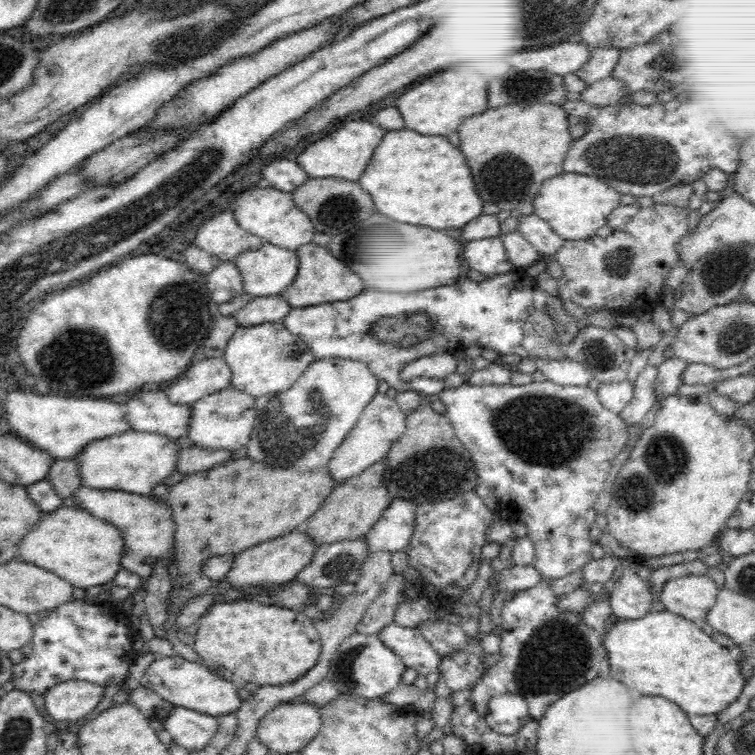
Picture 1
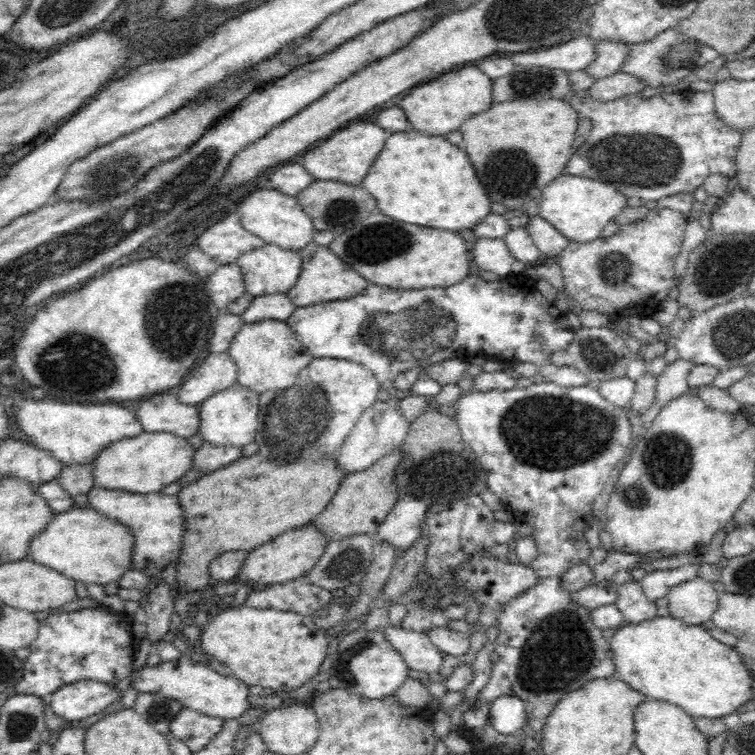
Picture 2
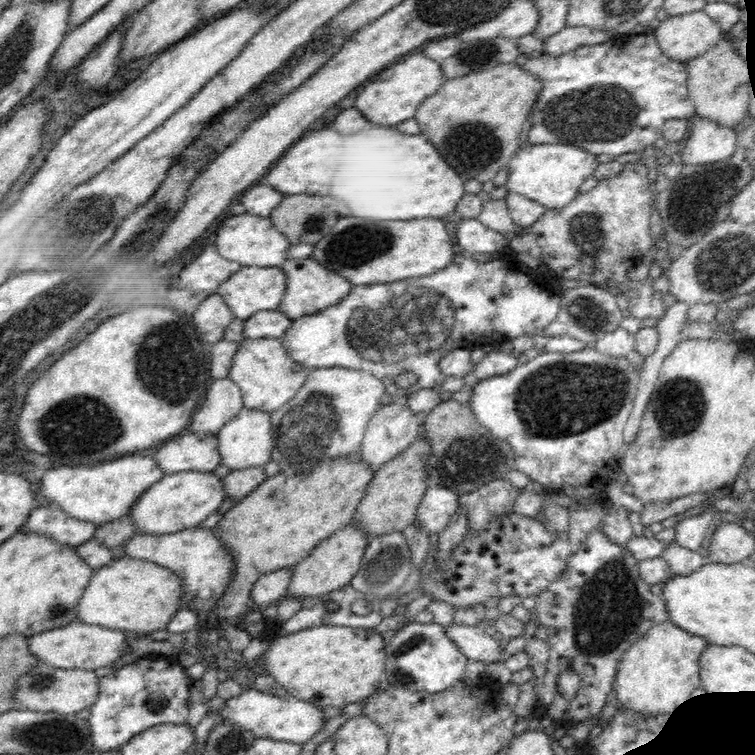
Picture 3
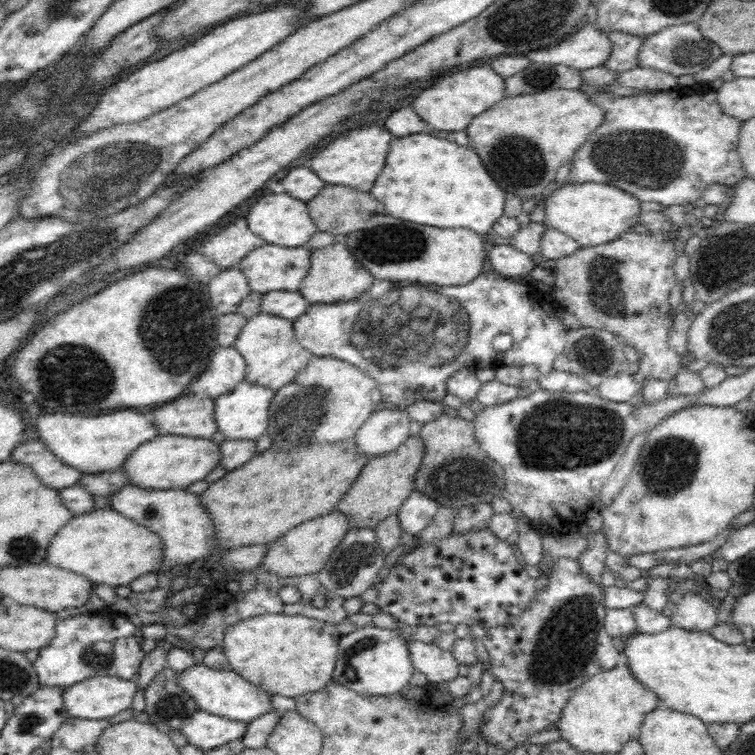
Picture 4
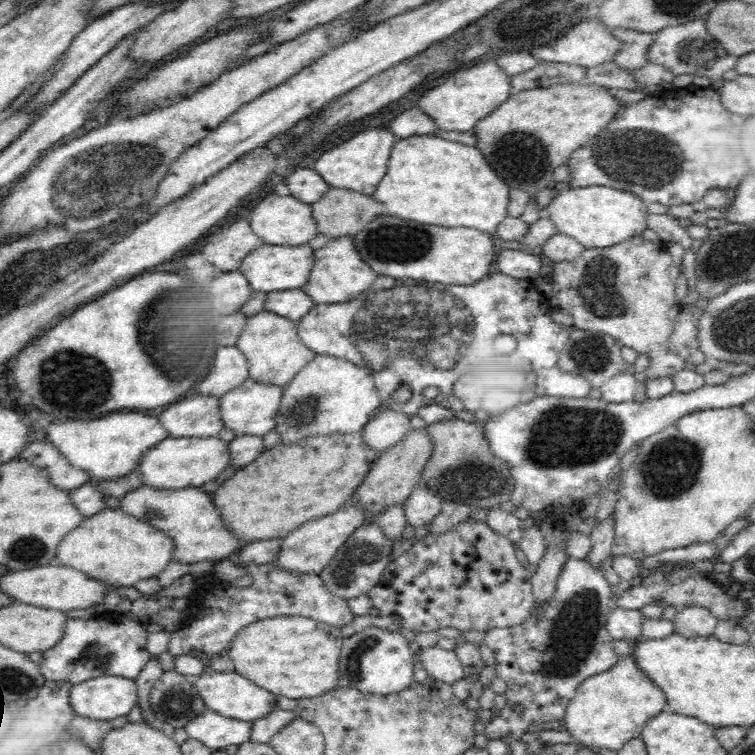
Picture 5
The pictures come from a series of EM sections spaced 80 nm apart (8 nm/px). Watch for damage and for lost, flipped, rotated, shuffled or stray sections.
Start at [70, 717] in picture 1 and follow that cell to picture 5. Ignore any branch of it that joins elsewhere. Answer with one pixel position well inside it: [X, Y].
[106, 698]

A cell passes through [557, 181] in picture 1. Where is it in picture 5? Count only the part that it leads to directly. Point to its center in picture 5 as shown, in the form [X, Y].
[598, 217]

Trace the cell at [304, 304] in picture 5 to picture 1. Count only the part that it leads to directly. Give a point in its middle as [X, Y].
[258, 311]

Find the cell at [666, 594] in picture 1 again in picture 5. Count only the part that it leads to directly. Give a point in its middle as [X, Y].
[692, 620]

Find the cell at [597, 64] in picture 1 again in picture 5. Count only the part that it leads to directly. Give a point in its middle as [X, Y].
[632, 56]

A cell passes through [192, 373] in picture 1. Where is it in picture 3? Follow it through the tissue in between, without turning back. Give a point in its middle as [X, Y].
[223, 401]

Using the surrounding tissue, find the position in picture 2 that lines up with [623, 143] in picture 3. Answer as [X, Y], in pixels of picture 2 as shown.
[663, 193]

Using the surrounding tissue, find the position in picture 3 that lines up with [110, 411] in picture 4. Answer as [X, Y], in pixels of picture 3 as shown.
[121, 460]

